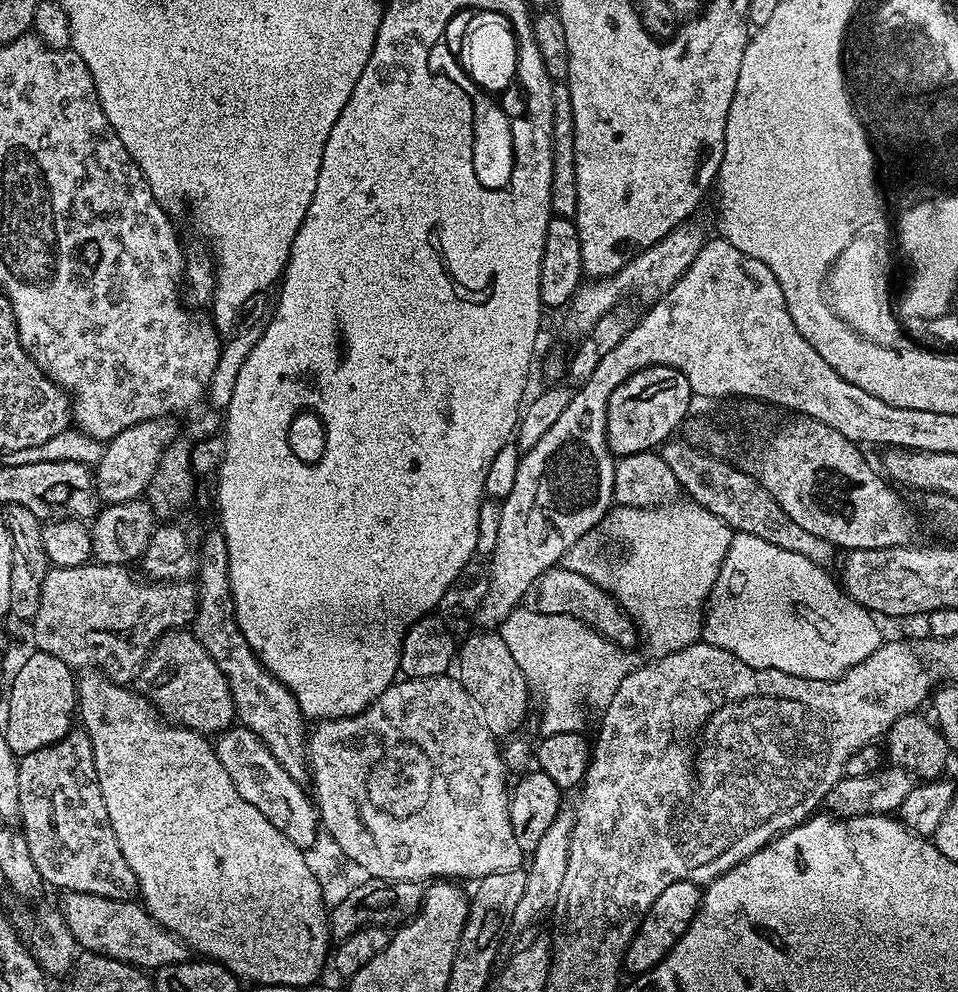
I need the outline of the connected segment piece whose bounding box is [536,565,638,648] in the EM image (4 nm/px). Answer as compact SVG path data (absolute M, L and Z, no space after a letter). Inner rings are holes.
M556 565L544 572L536 583L537 594L540 604L536 608L539 612L578 617L619 647L633 647L632 644L638 640L638 629L628 612L608 592L570 566Z

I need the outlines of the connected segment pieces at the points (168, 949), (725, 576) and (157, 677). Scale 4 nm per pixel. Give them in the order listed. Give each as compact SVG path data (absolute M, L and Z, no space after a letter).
M67 891L61 896L63 897L58 908L66 926L72 931L72 937L76 939L77 945L89 953L109 956L145 970L186 962L190 958L188 945L177 938L169 928L163 928L149 914L143 903L135 899L115 900L102 898L98 894Z
M735 533L730 542L730 550L722 562L722 570L718 574L716 584L712 588L712 593L708 595L704 614L703 643L713 644L730 654L734 654L734 658L746 662L746 666L751 668L773 668L779 672L785 672L791 676L806 678L807 680L838 679L838 677L849 672L854 666L858 666L858 662L870 658L870 654L874 654L874 650L878 650L880 645L885 643L886 636L880 633L879 622L881 623L881 621L873 613L869 612L867 608L864 608L861 604L854 603L845 593L843 587L837 581L835 584L824 572L827 571L823 567L810 562L810 558L806 558L802 554L794 554L794 550L782 550L782 546L774 546L762 538L754 538L754 534Z
M173 630L156 641L135 681L140 695L155 706L163 719L201 734L219 734L233 727L236 707L226 674L206 654L206 646L188 630Z

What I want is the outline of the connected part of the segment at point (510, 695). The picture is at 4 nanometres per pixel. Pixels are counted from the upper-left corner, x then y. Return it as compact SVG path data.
M476 630L473 636L461 639L458 644L458 679L463 688L472 693L473 698L482 706L482 714L486 718L486 726L497 738L508 738L520 724L524 711L528 708L528 687L530 681L518 662L514 662L514 654L510 654L510 646L502 642L499 631Z

